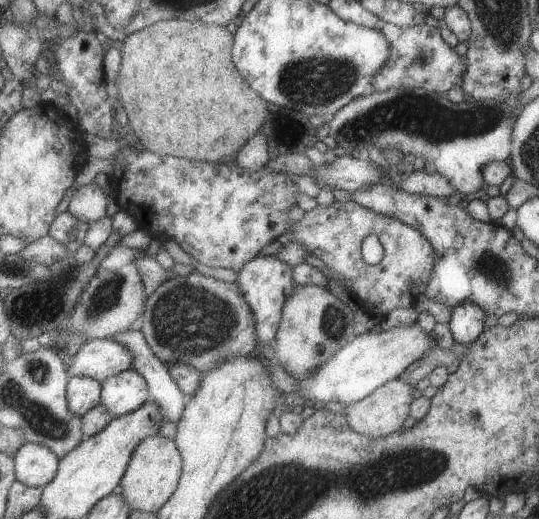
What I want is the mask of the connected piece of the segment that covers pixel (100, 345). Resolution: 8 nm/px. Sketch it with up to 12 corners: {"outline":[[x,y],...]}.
{"outline":[[116,339],[82,345],[69,370],[105,383],[135,366]]}

